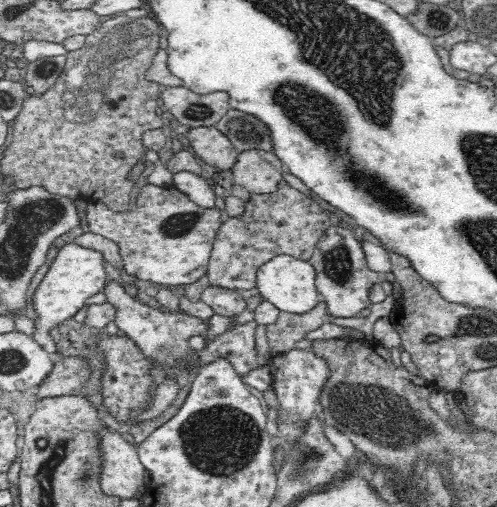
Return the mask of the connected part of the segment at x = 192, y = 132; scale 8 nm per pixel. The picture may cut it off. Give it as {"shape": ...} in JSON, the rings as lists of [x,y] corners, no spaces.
{"shape":[[[215,125],[190,128],[186,135],[196,157],[216,170],[232,170],[240,152]]]}

